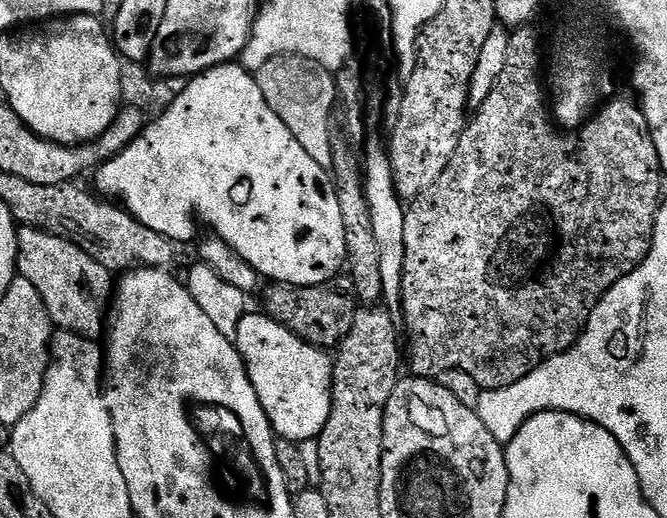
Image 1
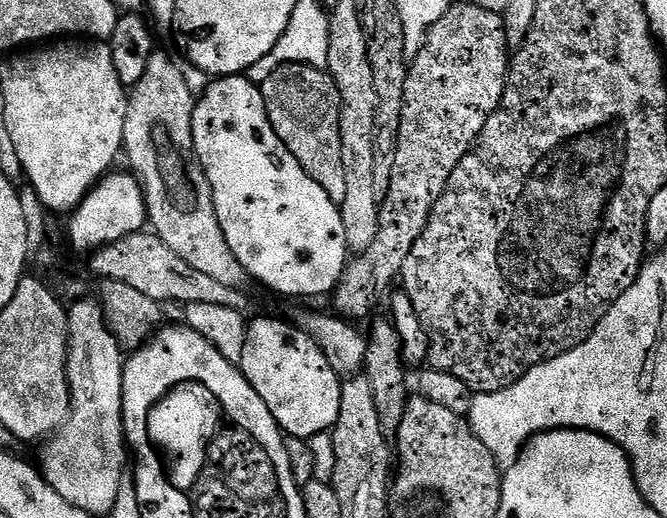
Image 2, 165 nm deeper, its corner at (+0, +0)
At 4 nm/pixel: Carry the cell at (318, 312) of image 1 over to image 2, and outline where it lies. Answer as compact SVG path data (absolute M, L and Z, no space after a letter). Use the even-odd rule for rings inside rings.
M470 2L453 3L451 8L434 22L434 26L424 37L422 50L410 61L406 78L406 94L402 102L402 126L398 130L398 150L394 158L394 174L390 174L390 190L380 202L378 234L368 249L353 255L345 264L340 281L331 293L330 301L337 313L345 318L356 316L371 317L376 303L389 295L392 283L401 279L406 258L422 230L426 230L430 214L438 198L446 190L458 162L467 152L471 152L480 131L492 117L504 93L510 67L510 49L504 33L504 18L501 13L482 10Z

